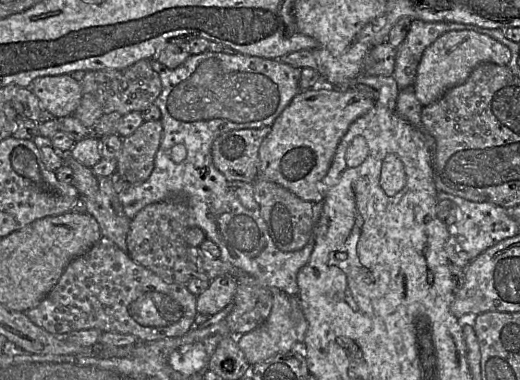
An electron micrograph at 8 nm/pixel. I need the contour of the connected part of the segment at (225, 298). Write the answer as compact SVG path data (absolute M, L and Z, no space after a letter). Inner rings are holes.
M230 274L210 281L209 287L197 297L197 312L213 316L229 305L235 296L237 281Z

